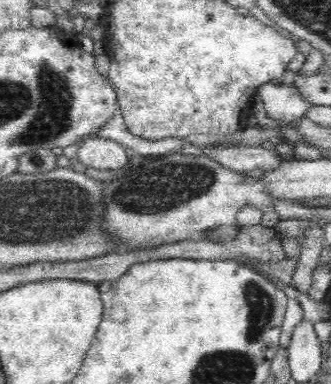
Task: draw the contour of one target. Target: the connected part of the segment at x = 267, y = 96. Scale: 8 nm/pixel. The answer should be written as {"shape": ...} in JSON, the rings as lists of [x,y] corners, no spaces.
{"shape":[[[277,82],[261,85],[258,94],[264,103],[266,117],[278,121],[280,125],[306,117],[311,107],[308,102],[302,102],[304,99],[290,86],[282,86]]]}

